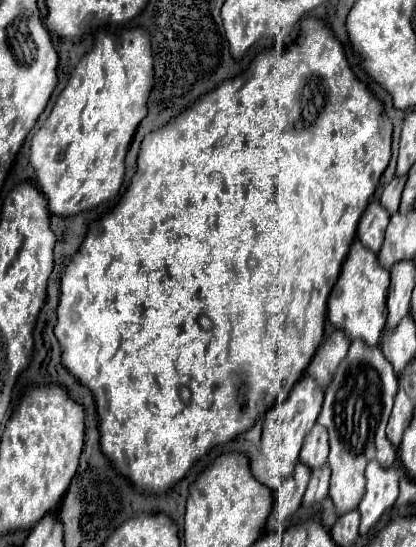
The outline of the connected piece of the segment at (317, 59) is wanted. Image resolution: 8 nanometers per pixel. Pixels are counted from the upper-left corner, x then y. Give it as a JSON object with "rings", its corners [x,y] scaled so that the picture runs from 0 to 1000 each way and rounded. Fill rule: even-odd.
{"rings":[[[760,31],[726,38],[721,64],[707,82],[695,82],[678,97],[666,88],[625,93],[587,133],[563,144],[543,144],[529,152],[529,159],[481,177],[462,196],[442,199],[433,210],[423,210],[423,218],[404,221],[385,239],[361,243],[341,258],[332,305],[303,353],[269,389],[212,415],[188,463],[149,506],[139,590],[130,601],[135,620],[154,642],[149,664],[202,707],[221,711],[226,718],[240,762],[245,828],[332,894],[356,901],[399,901],[486,832],[495,832],[510,817],[548,810],[567,795],[601,784],[620,762],[654,748],[668,729],[683,729],[707,700],[716,700],[716,689],[726,689],[774,623],[788,539],[817,503],[817,488],[841,455],[841,444],[851,441],[861,400],[875,389],[885,364],[938,294],[938,269],[942,225],[923,210],[918,188],[885,166],[870,148],[856,144],[817,75],[798,53]],[[442,664],[490,664],[490,671],[442,671]],[[433,704],[457,711],[457,737],[433,733]]]}

